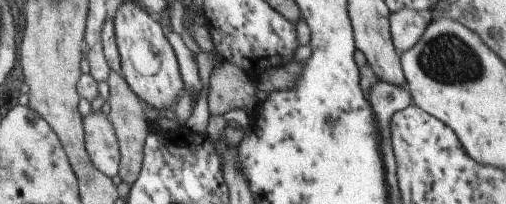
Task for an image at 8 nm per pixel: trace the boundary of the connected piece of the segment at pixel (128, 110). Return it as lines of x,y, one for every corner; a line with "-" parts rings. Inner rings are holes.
109,69
107,85
109,89
107,118
114,130
119,151
118,179
122,183
132,183
138,177
141,168
143,145
150,125
144,114
144,110
140,106
140,103
138,103
134,93
132,93
132,90
121,77
120,72
116,73
116,71

